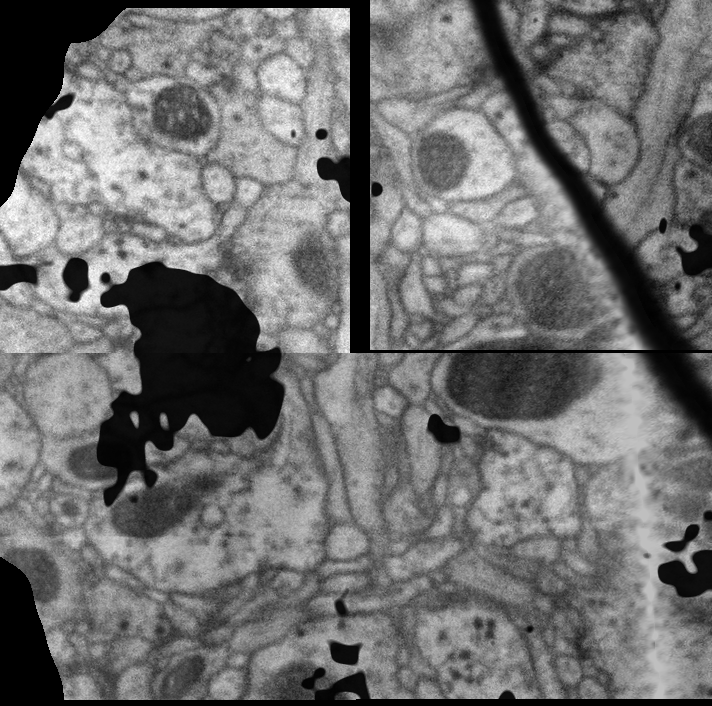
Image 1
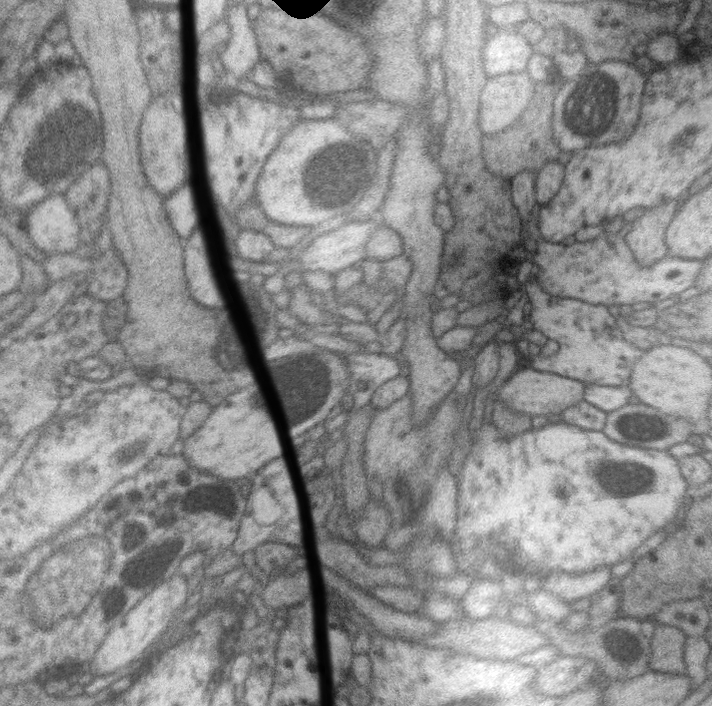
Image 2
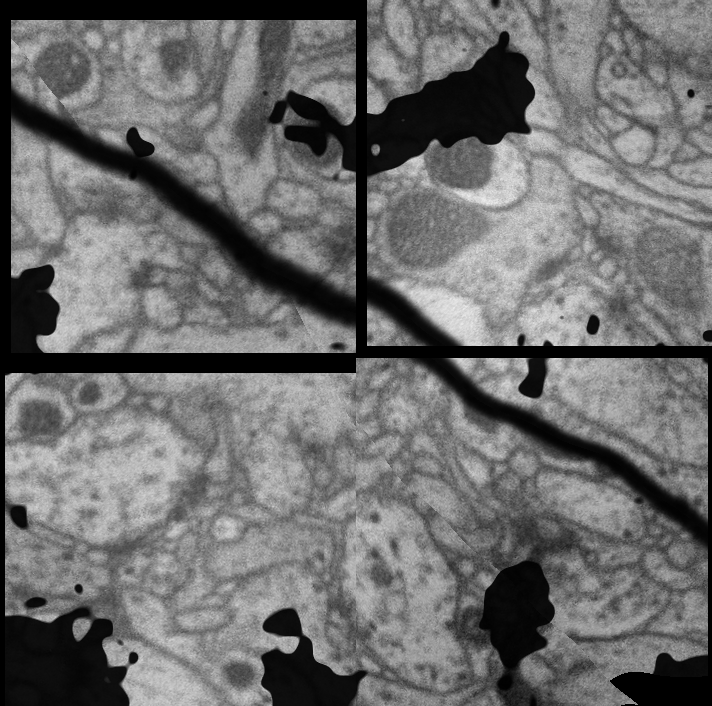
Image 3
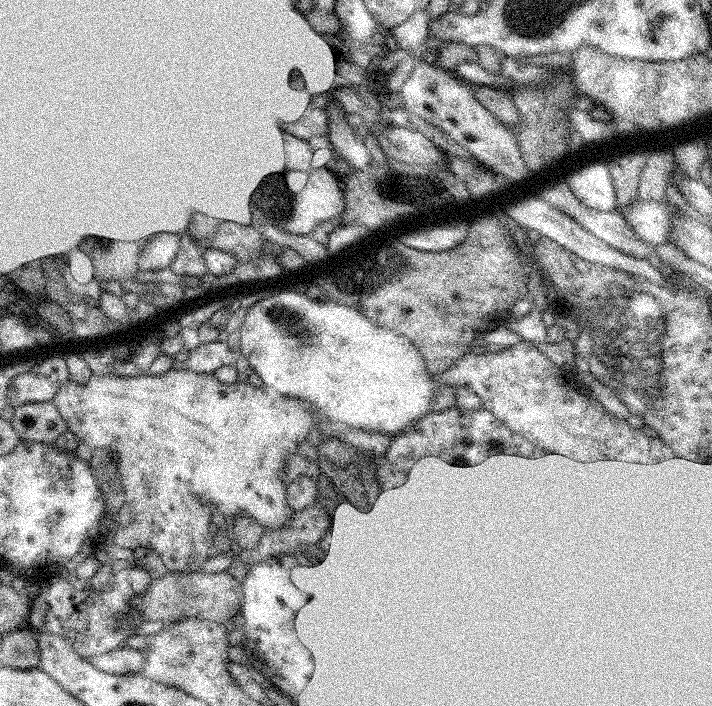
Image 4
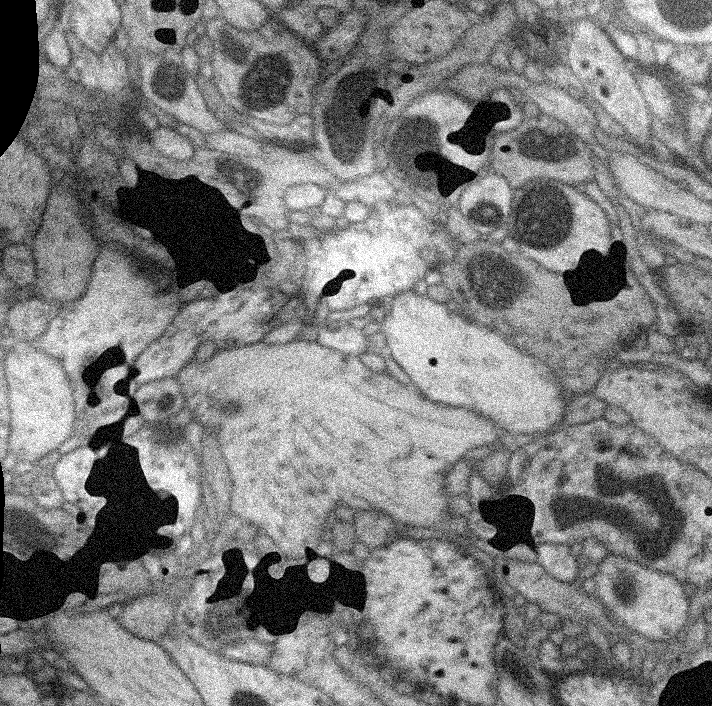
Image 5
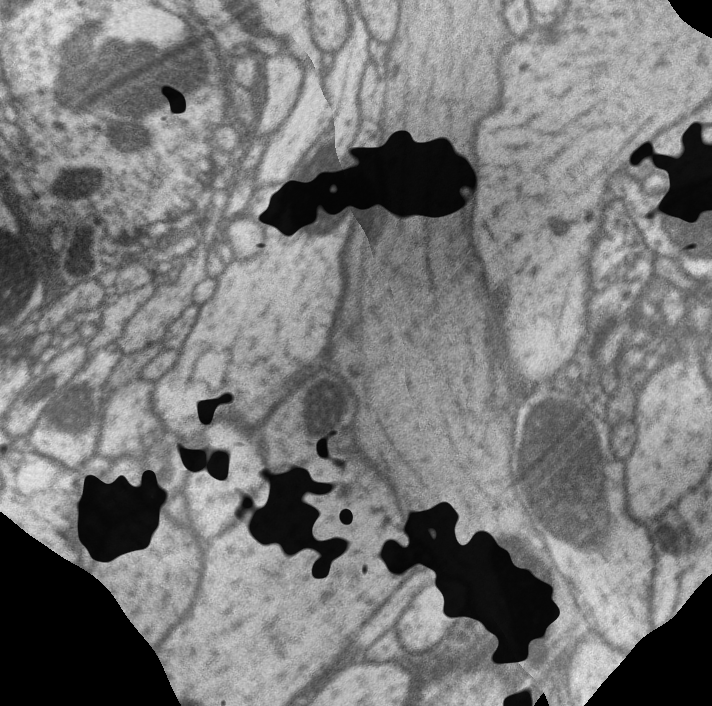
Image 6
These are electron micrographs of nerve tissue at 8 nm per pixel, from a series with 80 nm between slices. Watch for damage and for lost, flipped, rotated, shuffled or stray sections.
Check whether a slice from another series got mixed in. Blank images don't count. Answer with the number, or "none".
6

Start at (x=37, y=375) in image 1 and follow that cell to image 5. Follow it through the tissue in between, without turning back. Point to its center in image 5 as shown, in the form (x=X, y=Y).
(x=41, y=398)

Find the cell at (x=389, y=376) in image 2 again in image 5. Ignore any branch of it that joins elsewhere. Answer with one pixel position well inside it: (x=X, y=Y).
(x=348, y=340)

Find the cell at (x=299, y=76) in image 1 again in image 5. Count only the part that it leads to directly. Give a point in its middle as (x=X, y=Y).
(x=241, y=13)

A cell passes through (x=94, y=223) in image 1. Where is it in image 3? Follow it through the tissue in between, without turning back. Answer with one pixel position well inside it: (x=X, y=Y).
(x=30, y=192)

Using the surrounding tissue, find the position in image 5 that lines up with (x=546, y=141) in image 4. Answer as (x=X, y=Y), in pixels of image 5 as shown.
(x=679, y=121)

